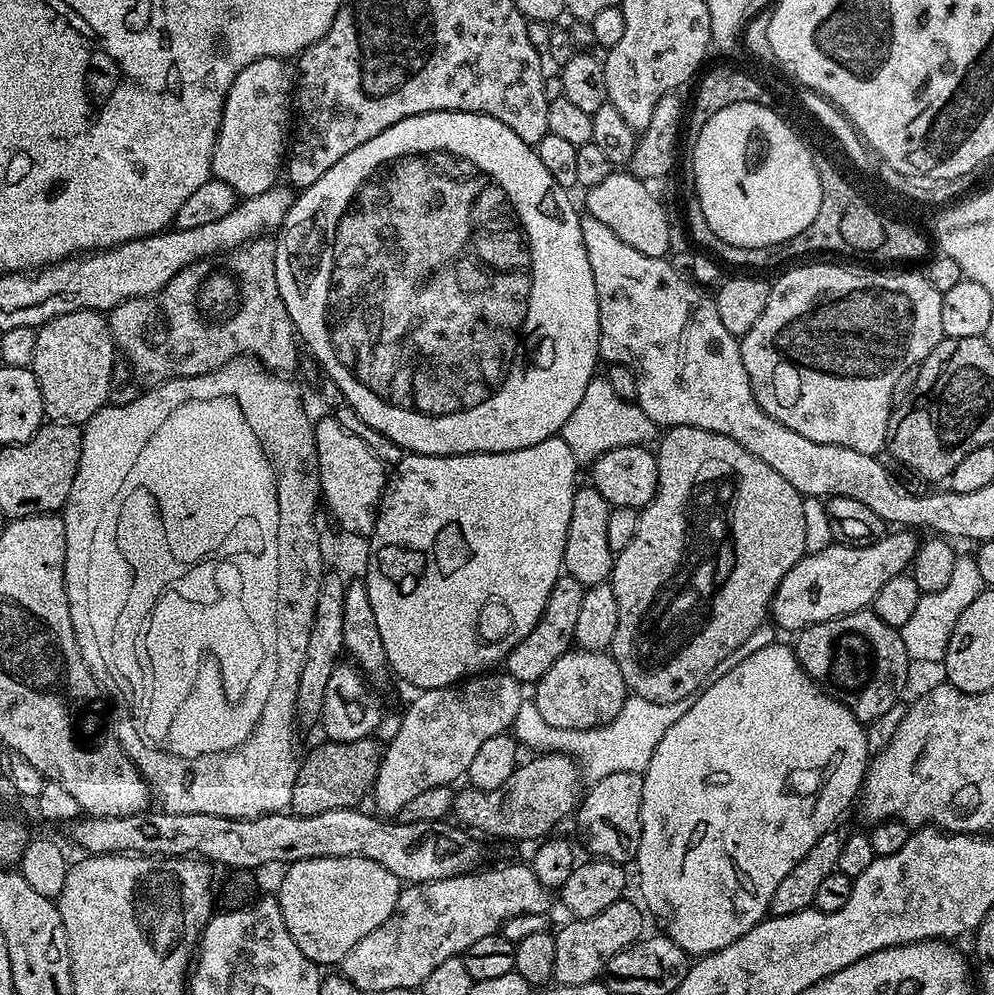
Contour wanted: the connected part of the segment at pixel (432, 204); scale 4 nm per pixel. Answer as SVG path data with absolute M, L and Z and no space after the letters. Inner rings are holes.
M427 112L427 113L426 113L426 114L418 114L418 115L417 115L417 116L415 116L415 117L414 117L414 118L406 118L406 119L405 119L405 120L403 120L403 121L402 121L402 122L394 122L394 126L390 126L390 127L389 127L389 128L387 128L387 129L386 129L386 130L382 130L382 134L378 134L378 135L377 135L377 136L376 136L376 137L375 137L375 138L370 138L370 142L362 142L362 146L357 146L357 147L356 147L356 149L355 149L355 150L350 150L350 154L346 154L346 158L338 158L338 162L334 162L334 166L330 166L330 170L326 170L326 174L322 174L322 178L318 178L318 182L314 182L314 183L313 183L313 184L311 184L311 186L310 186L310 187L309 187L309 188L306 188L306 189L303 189L303 191L301 191L301 192L300 192L300 193L299 193L299 195L297 195L297 196L296 196L296 197L295 197L295 199L293 199L293 201L292 201L292 208L291 208L291 209L290 209L290 210L289 210L289 212L288 212L288 213L287 213L287 214L286 214L286 218L285 218L285 219L284 219L284 224L283 224L283 225L282 225L282 226L281 226L281 228L280 228L280 229L278 229L278 235L277 235L277 236L276 236L276 237L275 237L275 241L276 241L276 273L277 273L277 274L278 274L278 294L282 294L282 302L286 302L286 310L287 310L287 311L288 311L288 313L289 313L289 314L290 314L290 318L291 318L291 319L292 319L292 325L293 325L293 326L294 326L294 327L295 327L295 328L296 328L296 334L297 334L297 337L299 337L299 339L300 339L300 340L301 340L301 341L302 341L302 344L303 344L303 347L304 347L304 344L305 344L305 346L306 346L306 347L308 347L308 348L309 348L309 350L310 350L310 351L312 351L312 356L313 356L313 358L314 358L314 359L316 359L316 360L317 360L317 362L318 362L318 363L320 363L320 364L321 364L321 366L322 366L322 367L324 367L324 372L325 372L325 373L324 373L324 374L323 374L323 375L324 375L324 376L325 376L325 377L327 377L327 379L329 379L329 380L332 380L332 381L334 381L334 383L336 383L336 385L337 385L337 386L338 386L338 390L342 390L342 394L343 394L343 395L344 395L344 403L346 403L346 404L349 404L349 406L350 406L350 407L352 407L352 408L353 408L353 409L354 409L354 410L358 410L358 414L362 414L362 418L363 418L363 420L364 420L364 421L365 421L365 422L367 422L367 423L368 423L368 425L370 425L370 426L374 426L374 430L378 430L378 431L379 431L379 432L381 432L381 433L382 433L382 434L386 434L386 438L390 438L390 442L398 442L398 446L399 446L399 447L400 447L400 448L403 448L403 449L404 449L404 451L405 451L405 453L408 453L408 454L415 454L415 455L417 455L417 456L465 456L465 455L466 455L466 454L470 454L470 453L471 453L471 452L513 452L513 451L514 451L514 450L522 450L522 449L523 449L523 448L525 448L525 447L526 447L526 446L534 446L534 445L535 445L535 444L537 444L537 443L538 443L538 442L542 442L542 441L543 441L543 440L545 440L545 439L546 439L546 438L550 438L550 437L551 437L551 436L554 436L554 435L557 435L557 434L560 434L560 433L563 433L563 431L564 431L564 427L565 427L565 426L566 426L566 418L570 418L570 414L574 414L574 410L578 410L578 402L582 402L582 394L586 394L586 386L590 386L590 382L591 382L591 381L592 381L592 379L593 379L593 378L594 378L594 377L595 377L595 376L596 376L596 375L597 375L597 372L596 372L596 360L597 360L597 361L599 361L599 360L600 360L600 359L601 359L601 354L600 354L600 307L599 307L599 306L598 306L598 294L597 294L597 293L596 293L596 286L595 286L595 284L594 284L594 270L592 270L592 269L591 269L591 268L590 268L590 258L588 258L588 257L587 257L587 256L586 256L586 246L585 246L585 245L584 245L584 235L583 235L583 234L582 234L582 226L581 226L581 225L580 225L580 222L581 222L581 219L582 219L582 216L581 216L581 213L579 213L579 214L578 214L578 213L576 213L576 208L575 208L575 206L574 206L574 205L572 205L572 200L571 200L571 198L570 198L570 197L568 197L568 192L569 192L569 189L568 189L568 188L567 188L567 187L565 187L565 185L563 185L563 184L559 184L559 183L558 183L558 182L557 182L557 180L556 180L556 179L555 179L555 178L553 178L553 176L552 176L552 175L551 175L551 174L550 174L550 170L546 170L546 166L542 166L542 158L541 158L541 157L540 157L540 156L539 156L539 155L538 155L538 153L536 153L536 150L535 150L535 147L533 147L533 145L531 145L531 144L527 144L527 143L526 143L526 142L522 142L522 138L518 138L518 134L514 134L514 130L510 130L510 126L506 126L506 125L505 125L505 124L503 124L503 123L502 123L502 122L498 122L498 121L497 121L497 120L495 120L495 119L494 119L494 118L490 118L490 117L489 117L489 116L483 116L483 115L482 115L482 114L478 114L478 113L477 113L477 112Z

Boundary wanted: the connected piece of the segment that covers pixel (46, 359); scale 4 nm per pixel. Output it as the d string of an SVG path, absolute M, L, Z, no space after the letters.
M78 310L62 314L50 322L41 324L36 329L38 343L34 346L32 372L38 378L38 390L42 390L42 406L49 421L61 424L83 426L94 414L109 403L108 395L112 392L112 363L118 360L118 349L112 342L112 332L107 319L99 312Z

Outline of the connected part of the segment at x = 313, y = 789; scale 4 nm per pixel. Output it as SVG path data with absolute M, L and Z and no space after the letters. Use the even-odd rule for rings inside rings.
M375 739L355 740L354 742L338 742L328 740L320 744L308 757L300 760L300 769L292 787L291 811L298 816L313 816L326 814L326 810L342 810L343 808L357 807L364 795L366 797L373 791L375 779L378 778L381 745L375 744Z

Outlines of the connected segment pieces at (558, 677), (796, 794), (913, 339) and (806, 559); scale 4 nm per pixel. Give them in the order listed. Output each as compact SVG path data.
M569 650L562 654L562 658L558 658L546 674L542 674L540 681L534 685L534 692L538 714L542 714L550 726L571 732L588 732L619 721L622 706L630 695L622 670L618 670L618 662L612 655L607 651L583 650Z
M775 642L772 645L766 646L765 649L757 650L743 662L738 663L734 670L730 670L728 674L718 678L713 684L708 684L697 695L694 706L690 710L686 710L686 714L682 714L682 718L678 718L678 722L674 722L674 726L670 726L670 730L666 730L666 734L662 734L662 742L658 742L658 750L654 750L654 758L650 758L650 766L644 769L642 775L644 785L642 786L642 838L638 846L638 854L634 861L634 869L640 875L640 896L643 907L656 915L656 920L661 924L663 935L670 937L671 940L678 946L682 946L682 950L688 953L689 957L699 958L707 956L709 952L717 952L726 946L730 946L730 942L734 942L738 938L742 938L742 934L746 934L761 920L769 915L772 907L772 899L774 898L774 890L778 890L778 886L782 886L782 878L786 878L786 874L790 874L790 870L794 870L794 866L798 866L798 862L802 862L802 858L806 858L806 854L810 854L810 846L814 846L814 842L818 842L818 838L822 838L822 834L833 831L837 827L836 819L847 810L848 807L853 807L854 801L861 795L864 786L864 773L868 770L870 763L870 753L867 746L867 734L865 725L859 718L848 709L843 702L837 697L829 694L816 681L810 679L804 673L804 667L798 662L795 651L791 647L788 648L782 642Z
M836 262L836 264L804 264L801 268L792 268L789 272L784 272L777 278L776 284L771 285L772 293L766 304L766 310L762 312L758 318L758 322L754 324L747 334L745 334L740 340L740 361L746 366L746 372L752 382L752 389L756 394L756 401L762 406L764 412L770 414L778 420L790 426L792 430L798 434L802 434L802 438L810 438L810 442L822 442L823 444L833 444L834 446L846 446L850 450L858 450L862 454L870 454L876 456L885 451L886 445L890 439L890 421L894 416L894 407L891 402L891 395L893 393L894 386L897 385L898 378L901 377L901 373L905 373L910 367L921 365L929 354L934 350L934 346L939 344L941 340L945 339L944 331L942 330L942 298L943 292L939 292L930 282L929 277L922 271L920 272L894 272L898 270L877 270L872 266L857 266L855 263L843 263Z
M892 530L873 544L833 542L826 550L804 555L786 574L772 600L770 616L776 628L796 634L812 624L865 611L878 590L911 565L918 551L918 540L912 536L908 530Z

